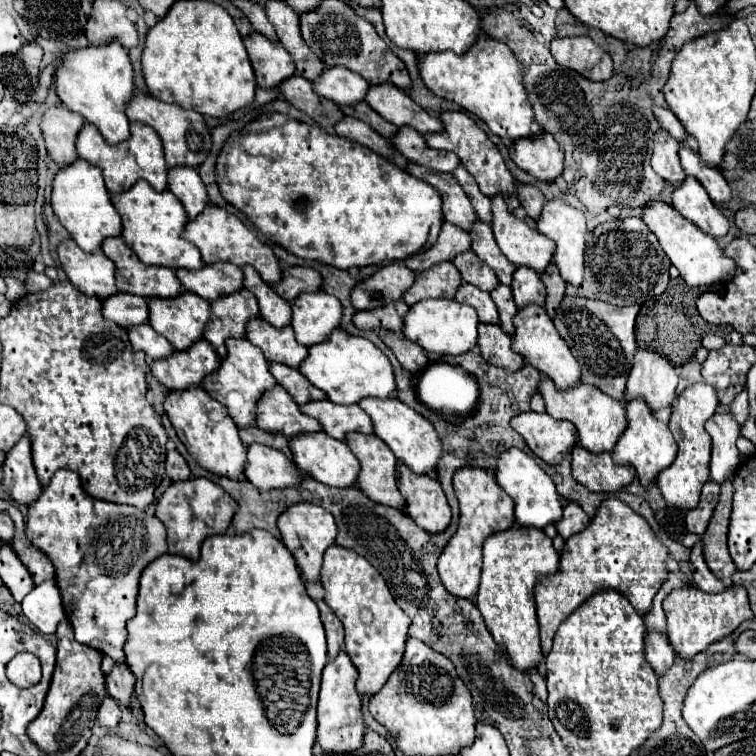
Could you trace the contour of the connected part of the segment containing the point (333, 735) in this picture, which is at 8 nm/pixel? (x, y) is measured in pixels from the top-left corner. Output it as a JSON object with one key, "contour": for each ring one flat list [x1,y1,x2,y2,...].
{"contour":[[342,651,334,661,324,667,322,673,322,687,318,699,318,731,316,731,316,745,320,753,350,753,362,747,364,737,364,719,362,719,362,701,356,691,356,667,352,665,350,657]]}

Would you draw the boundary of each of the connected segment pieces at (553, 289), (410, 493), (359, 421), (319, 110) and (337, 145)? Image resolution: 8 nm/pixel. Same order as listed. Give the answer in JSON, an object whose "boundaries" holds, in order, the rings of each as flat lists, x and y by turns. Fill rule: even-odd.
{"boundaries":[[[550,263,550,265,546,267,546,271,540,275,540,279,542,279,544,287,546,287,546,311,548,311,550,317,554,317,554,313,556,313,556,309,558,309,562,297,564,297,566,283,564,283,564,279,560,277,558,267,556,267,554,263]],[[404,463,398,467,398,489,406,499,406,513,428,533,440,533,450,523,450,505,440,483,430,475,418,475]],[[310,401,302,405,300,411,318,419,322,423,322,429,334,439,344,439,350,431,372,433,372,421,358,405,342,407,332,401]],[[292,75,284,79,278,85,280,93,288,103,292,103,296,109,304,111,308,117,312,117,320,127,334,127,344,115,338,109,336,103,330,99,322,99,312,91,312,83,304,77]],[[278,113,230,135,230,141,224,143,218,155,216,177,222,197,246,213,264,237,302,259,322,261,338,269,402,261,434,245,442,227,440,193,426,185,426,181,398,169,364,145,322,133,318,125,294,119,286,121,286,117]]]}

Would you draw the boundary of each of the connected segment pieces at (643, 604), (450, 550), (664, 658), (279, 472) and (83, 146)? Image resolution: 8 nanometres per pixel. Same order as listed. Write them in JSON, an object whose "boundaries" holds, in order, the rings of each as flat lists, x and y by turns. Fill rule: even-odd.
{"boundaries":[[[616,497,604,499,596,515,590,519,588,527,564,541,558,571,540,577,534,587,542,655,550,653,552,639,560,623,600,589,620,591,624,597,628,597,628,601,640,615,646,615,650,611,654,595,668,575,664,563,666,557,666,545,662,545,662,541,656,537,642,515,634,513]],[[460,467,454,473,454,491,460,501,460,523,458,531,452,535,448,545,444,547,438,559,438,573,448,589,448,593,456,597,474,597,480,583,480,567,482,567,482,543,488,535,496,531,504,531,516,523,514,517,514,501,500,485,492,471,480,467]],[[648,629,644,649,646,649,646,661,654,667,658,675,662,675,674,661,674,649,670,647,666,631]],[[260,443,248,445,244,475,258,489,284,489,302,481,298,467,282,451]],[[86,123,76,137,78,157,82,157,102,169,104,181,106,181,106,187,110,193,128,191,138,179,146,179,154,189,164,191,166,189,166,161,164,161,164,153,162,153,162,141,158,141,158,133,154,133,154,129,150,129,148,125,142,125,142,123,130,123,130,133,132,133,130,139,126,139,118,145,110,145,96,131,94,125]]]}

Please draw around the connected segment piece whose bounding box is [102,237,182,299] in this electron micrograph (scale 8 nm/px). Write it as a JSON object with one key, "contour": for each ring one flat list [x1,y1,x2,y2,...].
{"contour":[[110,237,102,241,102,251,116,265,116,287,118,291,140,295,140,297,178,297,182,285,172,269,142,265,136,253,120,239]]}

